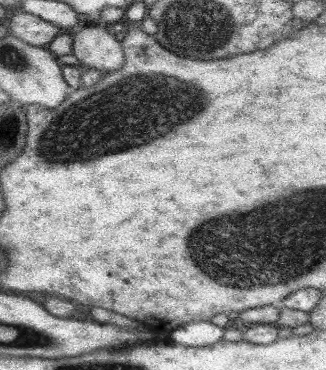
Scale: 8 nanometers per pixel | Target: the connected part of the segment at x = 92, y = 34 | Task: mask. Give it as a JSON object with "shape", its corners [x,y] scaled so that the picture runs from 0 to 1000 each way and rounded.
{"shape":[[[255,65],[218,86],[221,143],[236,168],[316,200],[359,192],[383,151],[365,97],[337,92],[319,68]]]}

